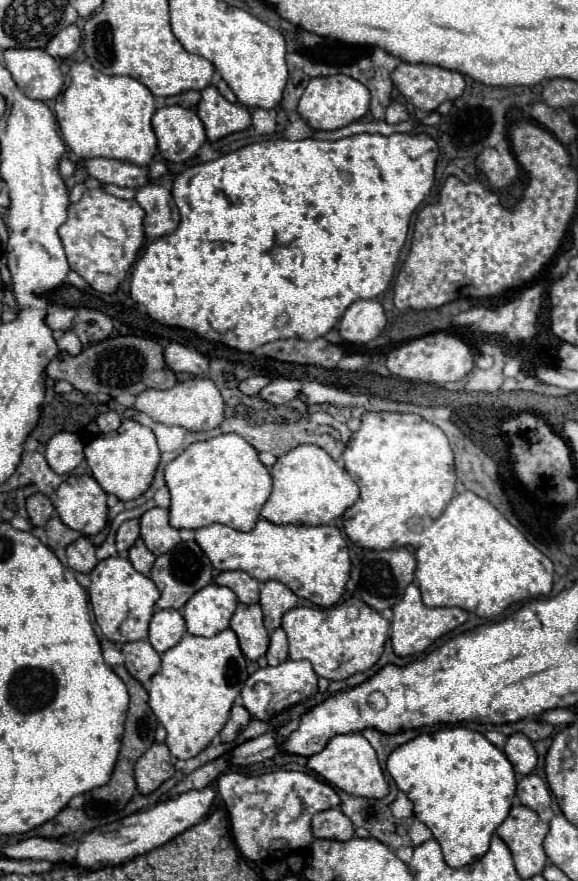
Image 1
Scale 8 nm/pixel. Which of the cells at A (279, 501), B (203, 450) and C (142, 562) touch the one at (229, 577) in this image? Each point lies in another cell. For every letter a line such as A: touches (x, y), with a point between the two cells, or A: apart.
A: apart
B: apart
C: apart

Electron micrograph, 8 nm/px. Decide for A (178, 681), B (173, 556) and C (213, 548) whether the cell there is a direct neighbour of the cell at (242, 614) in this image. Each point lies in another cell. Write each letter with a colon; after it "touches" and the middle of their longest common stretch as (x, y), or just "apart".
A: touches (238, 643)
B: apart
C: apart

